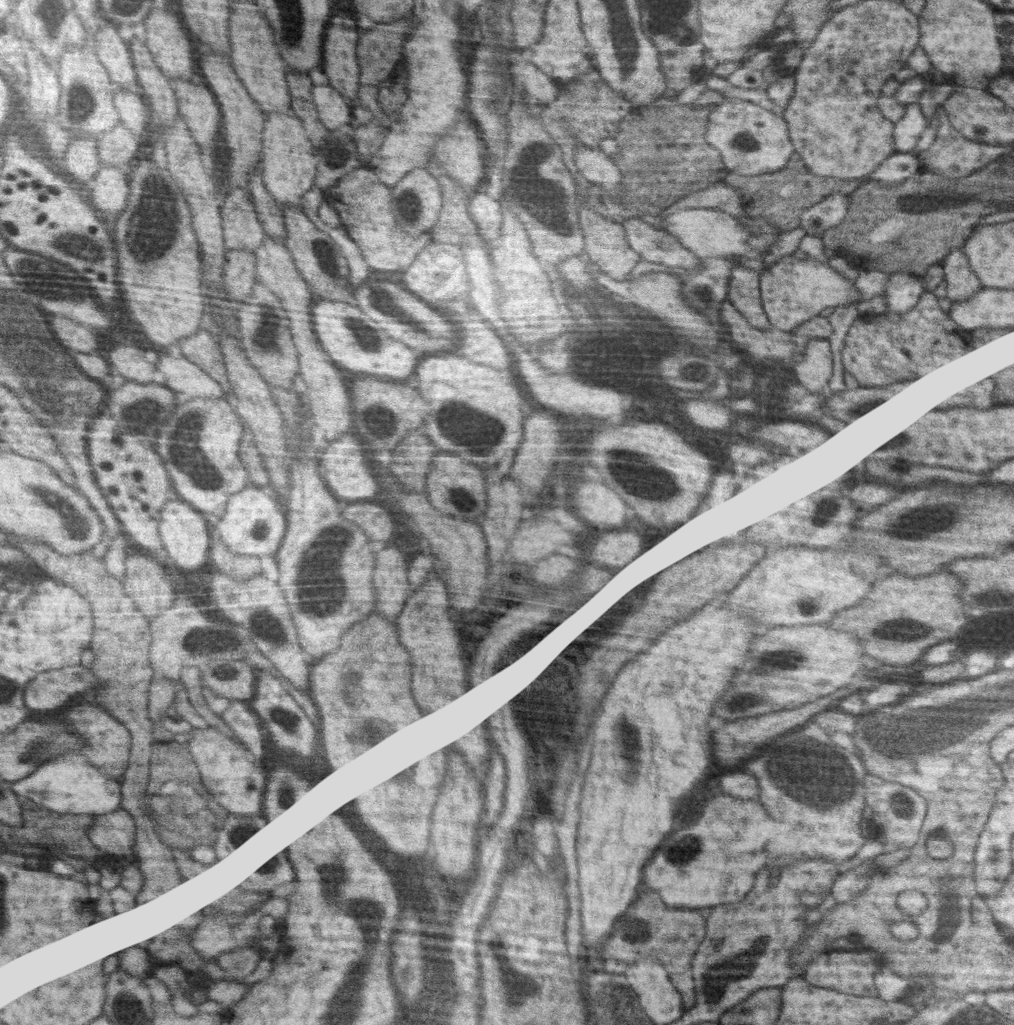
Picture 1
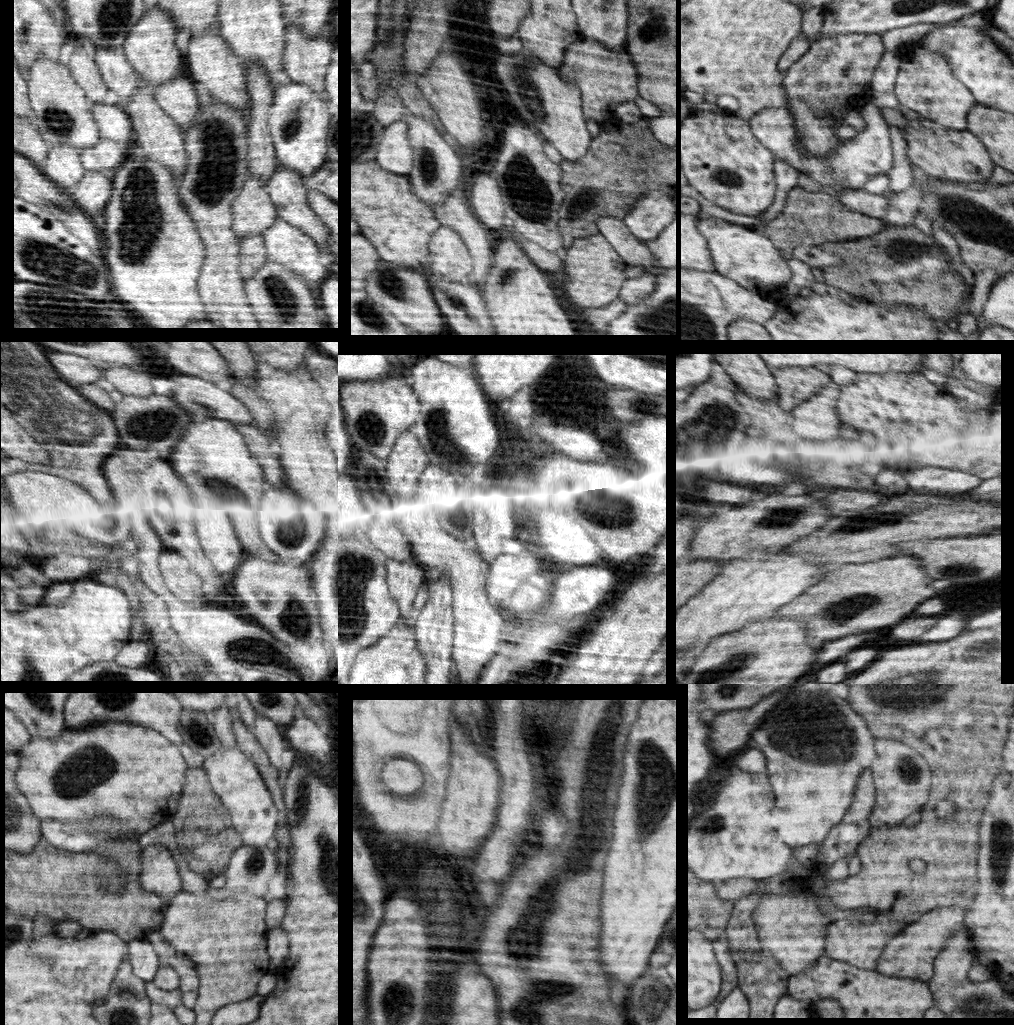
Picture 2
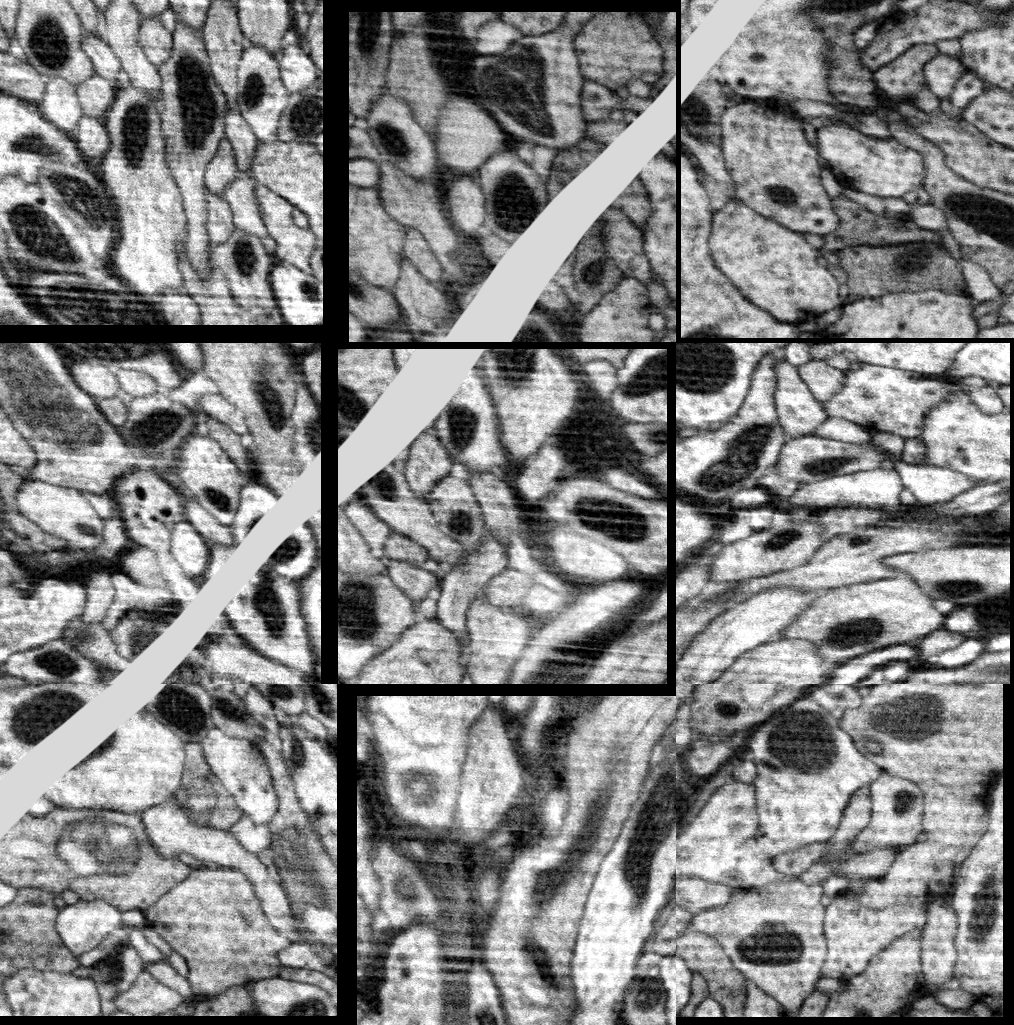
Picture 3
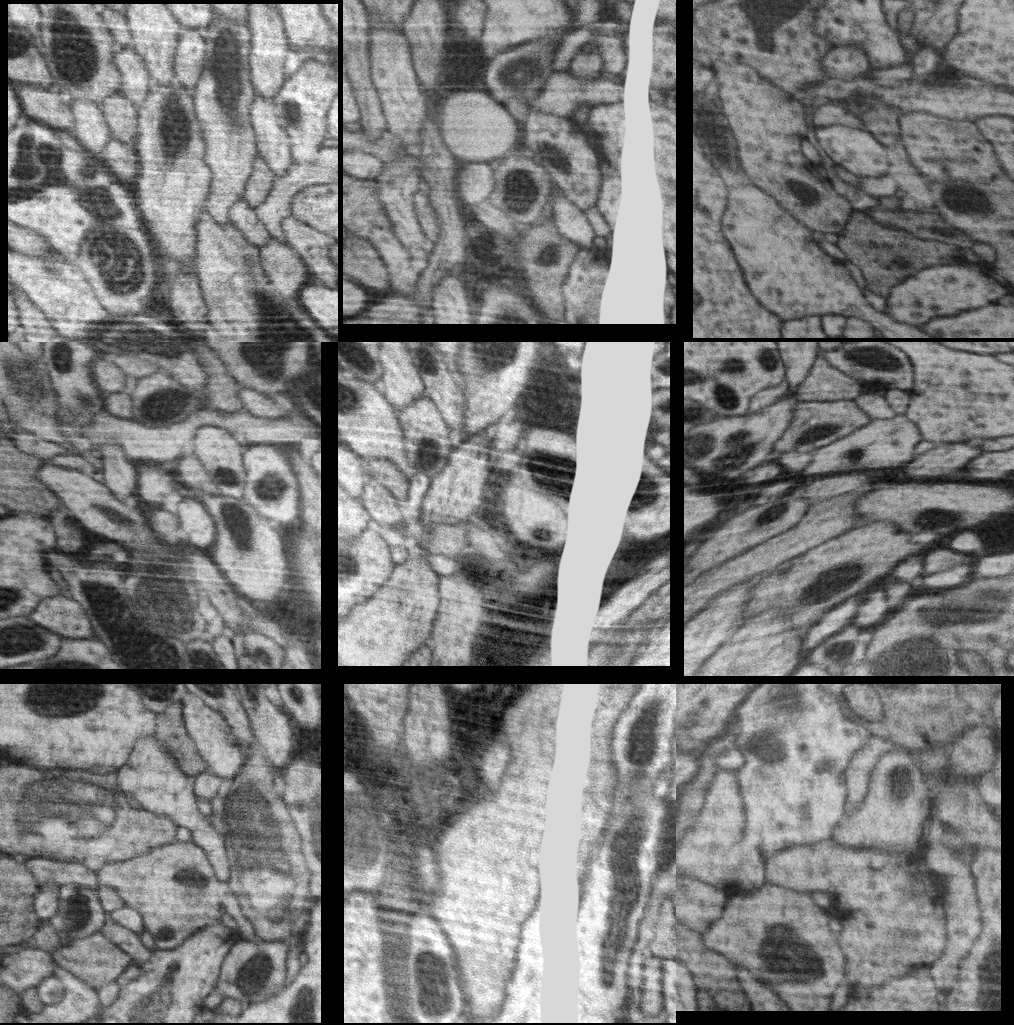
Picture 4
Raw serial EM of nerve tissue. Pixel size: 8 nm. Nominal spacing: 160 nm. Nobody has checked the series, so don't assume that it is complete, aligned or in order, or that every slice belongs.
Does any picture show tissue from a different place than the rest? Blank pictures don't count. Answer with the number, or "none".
none

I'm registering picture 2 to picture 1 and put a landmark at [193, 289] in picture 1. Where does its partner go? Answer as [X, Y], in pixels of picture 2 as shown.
[195, 299]

